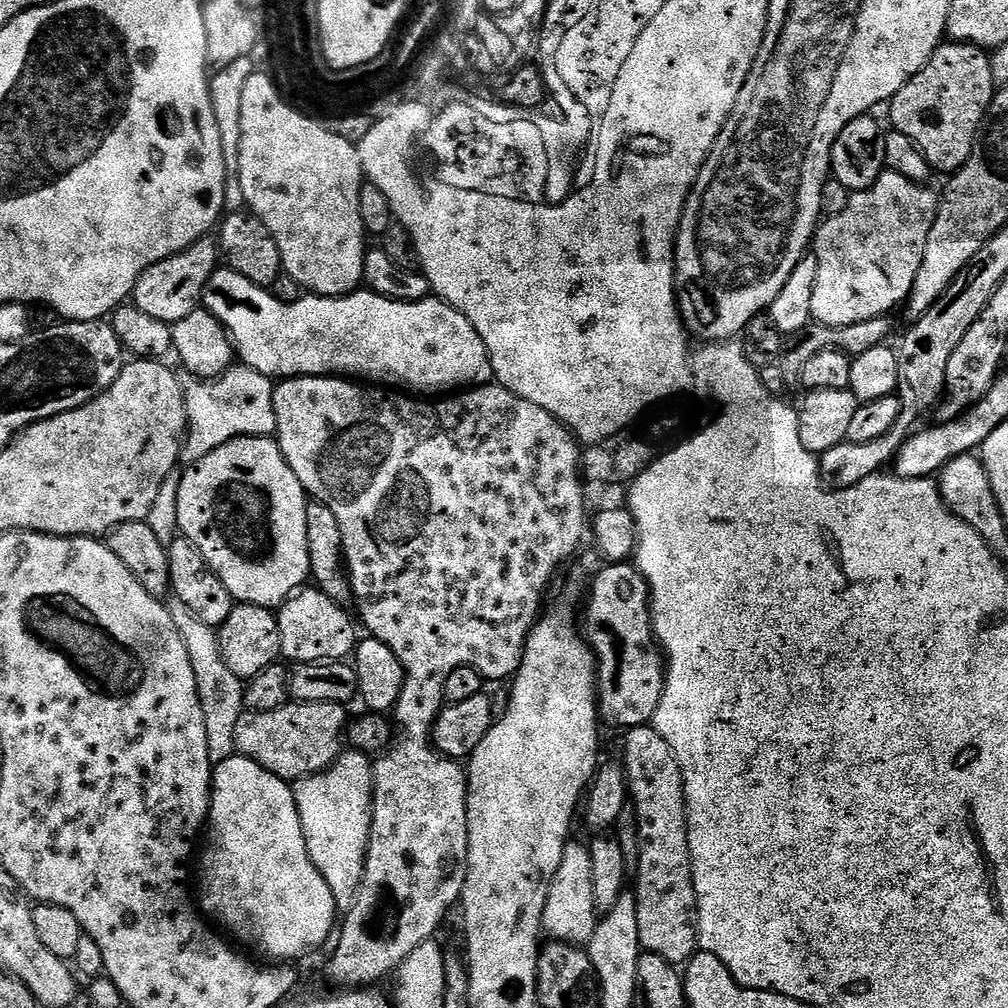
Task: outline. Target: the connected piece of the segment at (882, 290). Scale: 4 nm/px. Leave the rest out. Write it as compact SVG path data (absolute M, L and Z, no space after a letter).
M885 170L874 186L852 193L842 214L827 217L816 229L816 281L814 298L810 298L810 310L815 323L854 326L854 322L866 322L870 318L895 313L895 308L907 301L918 274L918 266L922 266L922 258L926 254L926 238L930 238L930 230L936 221L937 193L924 187L928 186Z

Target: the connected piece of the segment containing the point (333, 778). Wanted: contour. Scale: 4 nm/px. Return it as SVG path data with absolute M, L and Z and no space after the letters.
M348 750L337 756L324 772L295 781L292 790L308 853L330 886L341 913L348 912L350 906L354 906L366 862L372 825L372 766L373 761L365 753Z

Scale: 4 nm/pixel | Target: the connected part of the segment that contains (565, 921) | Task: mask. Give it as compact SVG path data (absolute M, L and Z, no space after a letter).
M568 843L562 850L562 862L558 862L558 870L548 887L548 897L544 907L542 928L547 935L548 932L552 935L549 937L553 941L584 946L594 934L598 913L594 902L592 875L588 844Z

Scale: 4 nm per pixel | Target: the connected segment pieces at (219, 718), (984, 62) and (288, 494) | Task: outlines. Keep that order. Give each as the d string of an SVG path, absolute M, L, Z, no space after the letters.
M175 598L167 601L170 618L174 618L174 626L178 626L178 634L182 634L182 642L186 642L186 654L190 654L190 666L194 666L194 678L198 682L198 698L202 702L202 718L206 718L206 746L210 748L210 762L213 766L226 762L226 758L237 755L234 742L234 726L238 726L238 718L246 711L244 707L245 681L239 680L226 666L220 649L220 638L217 629L206 626L206 622L198 622L194 614L190 614L187 606L182 606Z
M955 42L941 43L940 47L928 60L928 65L917 74L913 80L906 82L902 90L892 97L892 125L895 131L906 134L910 142L923 154L929 169L945 174L957 172L972 156L972 148L982 131L982 125L988 116L988 107L992 104L992 97L996 95L998 85L992 77L992 62L989 53L972 44L958 44Z
M237 436L183 473L178 487L178 532L202 554L210 570L222 578L222 586L230 590L233 601L276 610L289 596L305 587L312 575L310 550L306 546L309 503L310 497L302 482L290 470L280 445L272 436Z

